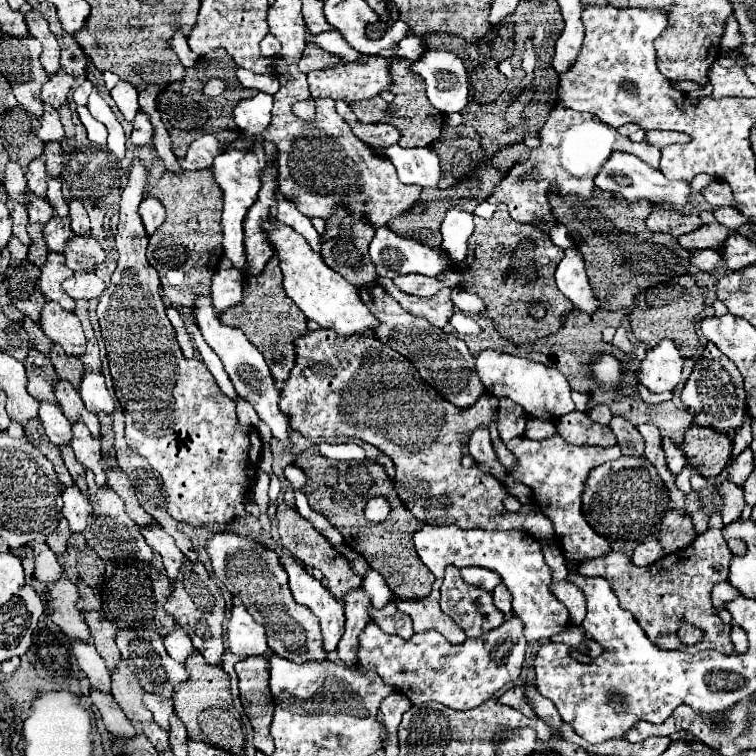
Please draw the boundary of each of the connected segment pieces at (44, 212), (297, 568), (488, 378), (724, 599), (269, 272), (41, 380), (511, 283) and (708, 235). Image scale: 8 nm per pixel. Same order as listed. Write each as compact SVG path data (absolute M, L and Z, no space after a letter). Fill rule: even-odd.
M29 195L27 211L29 211L29 223L43 223L45 225L53 217L53 207L37 195Z
M283 559L283 567L289 575L289 589L295 601L307 605L319 617L323 631L323 647L325 651L333 651L343 635L343 605L329 593L327 587L321 585L321 581L309 575L297 559Z
M481 351L477 355L477 373L487 389L487 393L495 397L509 397L517 405L521 405L527 415L541 419L541 421L557 421L559 417L575 411L573 399L571 399L571 385L557 369L545 367L541 363L499 353L499 351Z
M729 581L717 583L717 585L713 587L711 599L713 599L713 605L715 605L715 609L719 611L719 615L721 615L721 619L723 619L725 623L731 623L731 615L729 615L729 611L725 611L725 603L733 601L733 599L739 597L739 595L741 595L741 593L739 593L735 587L729 587Z
M271 257L261 275L245 275L243 279L243 299L237 307L219 313L219 321L229 327L237 327L245 337L263 353L273 377L277 381L287 381L295 365L295 339L309 333L307 317L283 291L283 275L279 269L279 259Z
M31 349L25 359L25 369L27 369L27 379L29 379L29 383L27 383L29 393L37 401L57 403L57 399L53 395L53 383L59 379L57 379L57 373L55 373L49 357Z
M498 203L491 219L475 217L475 231L469 237L467 257L463 261L455 261L451 265L451 269L457 271L459 277L461 277L459 287L465 289L465 291L473 291L485 303L485 315L483 317L493 321L499 335L503 339L519 345L519 343L529 343L529 341L535 341L535 339L541 339L541 337L547 337L551 333L561 331L563 321L575 309L573 303L569 299L565 299L565 295L561 295L561 291L557 289L555 279L553 279L555 263L559 263L561 259L563 259L563 249L557 247L549 239L549 235L545 235L537 227L529 227L529 225L513 221L509 217L509 211L507 211L505 203ZM533 301L539 301L545 307L545 317L543 319L535 319L529 313L529 307L531 307Z
M705 211L705 223L701 229L689 233L689 235L681 235L677 241L683 249L687 251L697 251L697 249L721 249L721 243L725 243L725 239L731 235L731 231L721 225L713 211Z

